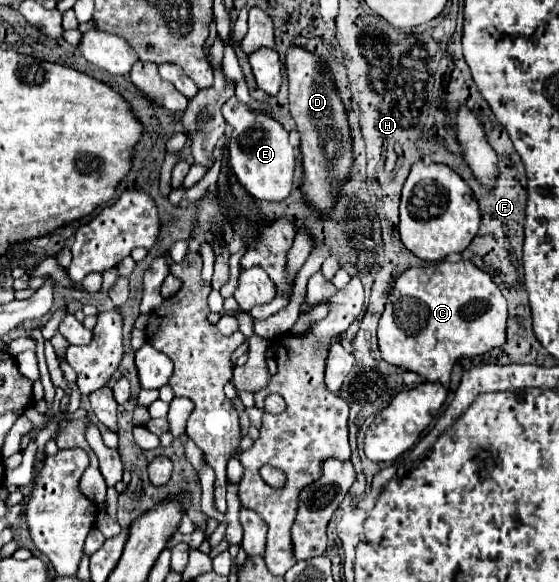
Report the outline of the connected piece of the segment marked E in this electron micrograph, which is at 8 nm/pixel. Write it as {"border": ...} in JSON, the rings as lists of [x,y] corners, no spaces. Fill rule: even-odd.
{"border":[[[237,97],[223,103],[223,117],[233,127],[229,137],[229,165],[239,183],[255,199],[283,201],[291,193],[295,173],[295,147],[289,141],[289,133],[273,117],[247,109]]]}

